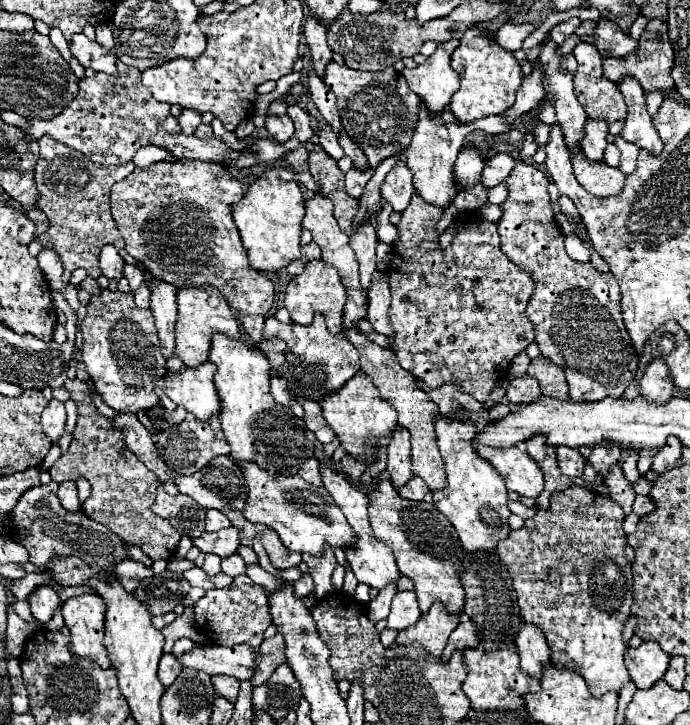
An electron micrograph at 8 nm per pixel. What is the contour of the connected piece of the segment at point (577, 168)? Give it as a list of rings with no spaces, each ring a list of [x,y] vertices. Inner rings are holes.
[[[574,152],[574,176],[594,196],[616,196],[624,188],[626,176],[618,168],[610,168],[606,162],[590,162],[582,152]]]

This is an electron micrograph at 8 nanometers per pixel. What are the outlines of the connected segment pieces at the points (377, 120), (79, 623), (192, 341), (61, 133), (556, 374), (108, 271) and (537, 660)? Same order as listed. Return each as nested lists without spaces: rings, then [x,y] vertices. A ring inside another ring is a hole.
[[[330,62],[324,72],[324,82],[338,98],[344,130],[364,150],[372,168],[376,168],[384,156],[394,156],[408,148],[416,126],[416,106],[420,106],[420,98],[408,88],[408,84],[404,84],[404,76],[400,72],[394,68],[386,68],[382,72],[356,72]]]
[[[82,594],[62,604],[64,622],[70,630],[70,648],[80,658],[92,658],[100,668],[108,668],[110,660],[102,646],[106,604],[98,594]]]
[[[204,284],[200,288],[188,286],[188,288],[178,288],[176,294],[176,302],[178,302],[178,320],[176,320],[176,356],[186,364],[186,366],[196,366],[202,364],[204,360],[208,360],[208,348],[210,348],[210,338],[216,332],[222,332],[226,336],[232,336],[236,340],[240,340],[240,328],[238,322],[230,310],[230,306],[226,304],[224,296],[220,296],[220,292],[210,286]]]
[[[118,62],[118,76],[108,76],[98,72],[94,78],[80,80],[78,96],[64,108],[58,116],[50,120],[30,118],[28,130],[22,130],[24,136],[32,140],[40,140],[42,136],[50,136],[52,140],[80,150],[92,162],[98,164],[124,164],[130,162],[138,148],[154,144],[166,148],[176,158],[204,160],[204,162],[224,162],[234,160],[242,154],[242,150],[232,150],[222,140],[200,140],[196,136],[184,136],[178,120],[170,114],[170,104],[158,102],[148,88],[140,82],[140,70],[130,68]]]
[[[534,358],[528,366],[528,376],[538,380],[544,396],[552,396],[558,400],[568,400],[568,386],[564,378],[564,370],[552,364],[548,358]]]
[[[112,244],[104,246],[102,252],[100,252],[100,270],[102,270],[102,274],[110,280],[120,280],[122,278],[122,268],[124,268],[124,260],[120,258],[118,250]]]
[[[522,622],[514,642],[520,654],[520,668],[530,676],[540,678],[544,666],[550,662],[550,648],[540,628],[534,624]]]

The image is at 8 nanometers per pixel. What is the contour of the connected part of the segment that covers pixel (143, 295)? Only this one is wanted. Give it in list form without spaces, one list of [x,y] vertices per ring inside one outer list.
[[[140,284],[140,288],[134,292],[134,302],[138,308],[148,308],[148,300],[150,300],[150,290],[146,284]]]

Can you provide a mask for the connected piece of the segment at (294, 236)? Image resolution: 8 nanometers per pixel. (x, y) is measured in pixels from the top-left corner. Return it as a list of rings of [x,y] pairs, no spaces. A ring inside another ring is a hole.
[[[272,166],[264,170],[264,174],[248,188],[244,198],[234,206],[234,222],[240,230],[242,244],[250,254],[252,268],[256,268],[258,272],[276,272],[280,268],[286,268],[292,260],[300,258],[300,232],[302,232],[300,222],[304,214],[306,214],[304,198],[302,198],[302,190],[300,190],[300,184],[296,182],[294,172],[284,166]]]

